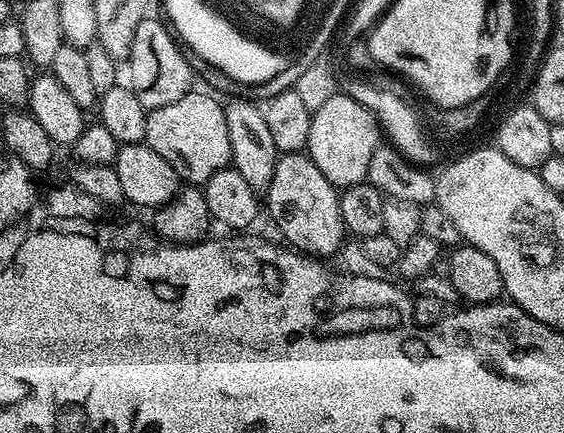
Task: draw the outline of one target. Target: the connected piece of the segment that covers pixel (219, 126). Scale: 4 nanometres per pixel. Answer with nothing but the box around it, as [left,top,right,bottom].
[145,89,231,185]

